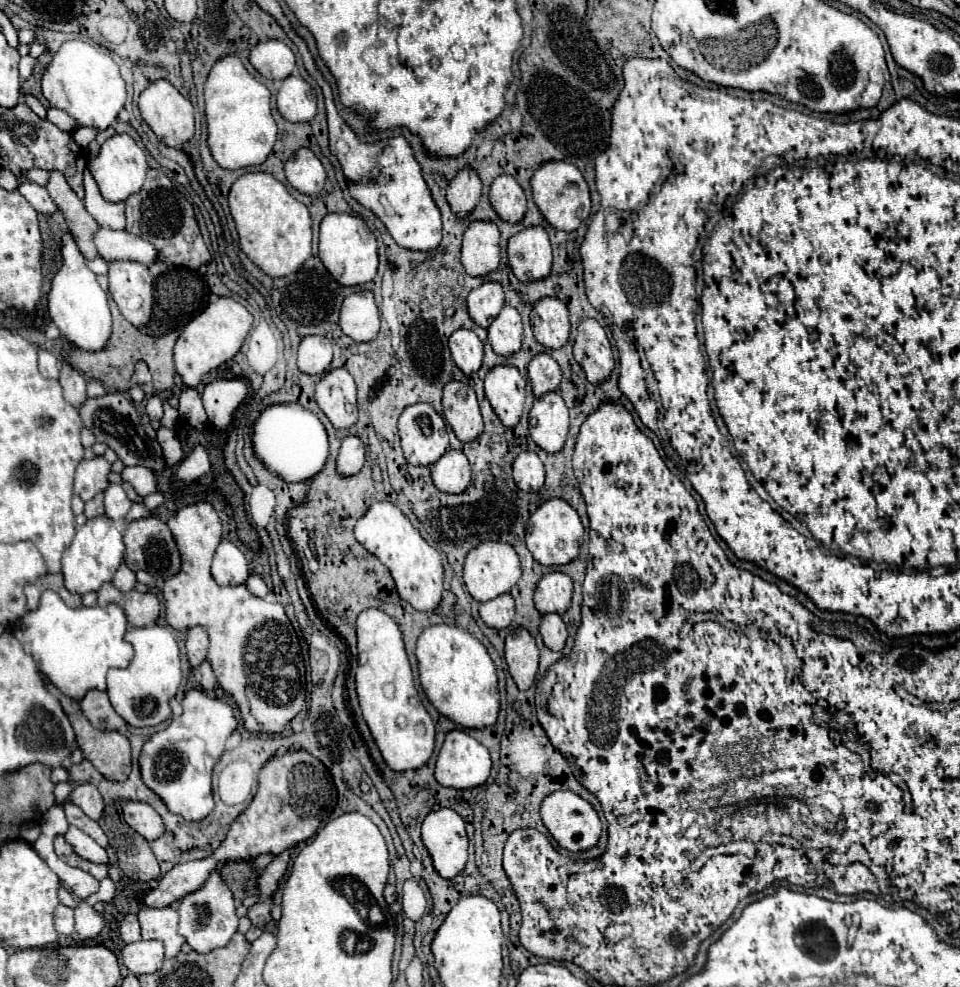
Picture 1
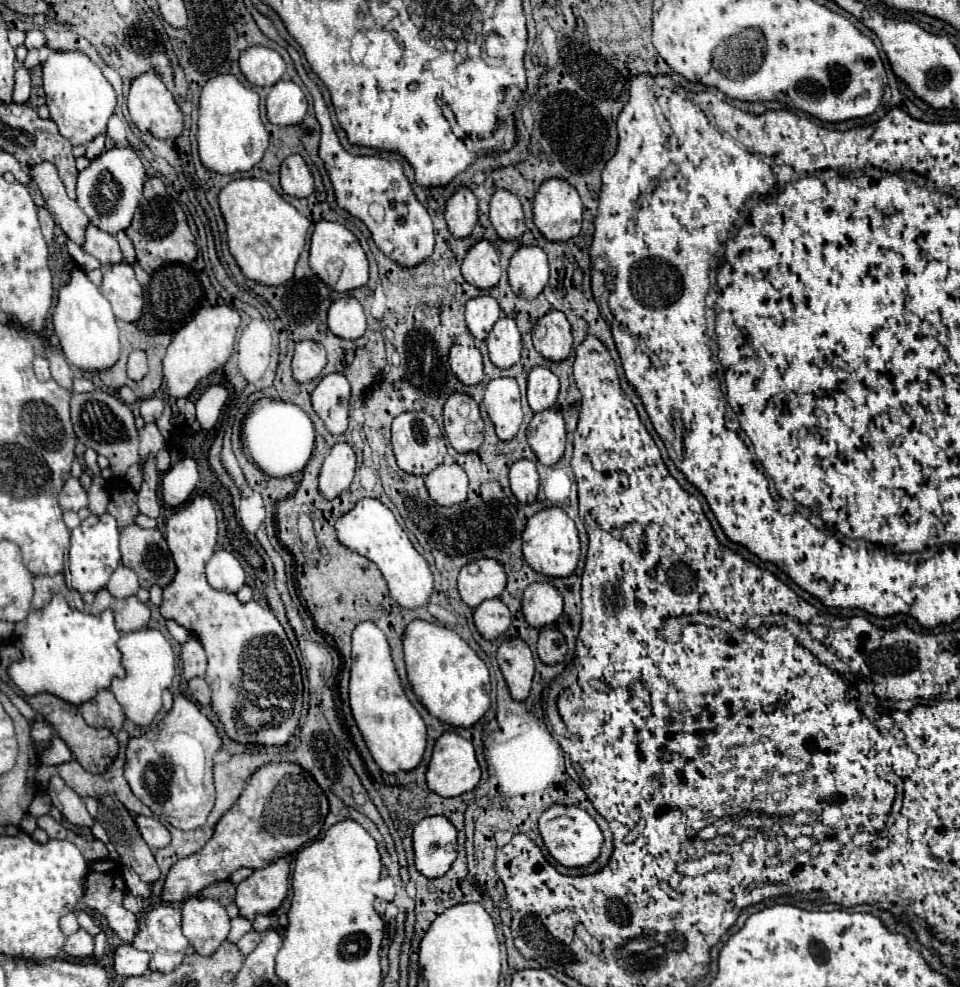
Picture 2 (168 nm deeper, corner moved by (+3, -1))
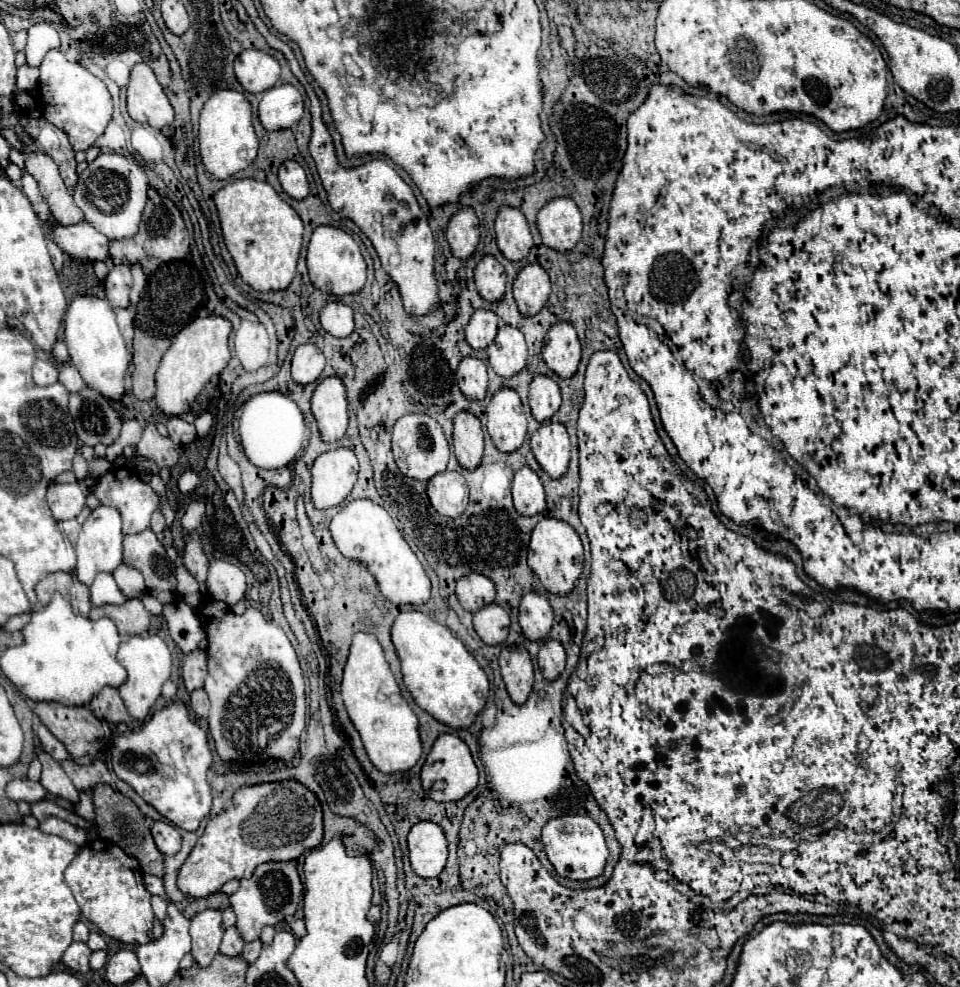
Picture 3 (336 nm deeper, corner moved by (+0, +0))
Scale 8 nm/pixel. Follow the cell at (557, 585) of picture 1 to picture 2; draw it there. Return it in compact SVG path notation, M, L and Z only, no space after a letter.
M534 582L526 588L522 600L522 612L526 622L534 628L552 626L564 608L562 594L550 582Z

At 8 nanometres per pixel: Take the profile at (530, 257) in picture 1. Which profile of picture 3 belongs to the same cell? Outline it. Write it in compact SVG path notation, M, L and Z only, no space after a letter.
M537 263L523 267L517 279L513 281L513 295L521 315L527 317L537 315L547 303L549 293L551 293L551 281L545 269Z

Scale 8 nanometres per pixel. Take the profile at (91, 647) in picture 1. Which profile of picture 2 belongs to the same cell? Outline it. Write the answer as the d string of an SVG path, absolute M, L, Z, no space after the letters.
M54 594L54 596L52 596L52 600L50 600L50 602L48 602L48 604L44 606L44 608L40 608L40 610L34 610L34 612L30 612L30 614L26 616L26 620L22 620L22 622L18 622L18 624L16 624L16 630L14 630L14 634L12 634L12 642L14 642L14 646L18 646L18 650L22 652L22 660L20 660L20 662L14 662L14 664L12 664L10 668L8 668L8 676L10 676L12 680L14 680L14 684L16 684L16 686L18 686L18 688L20 688L20 690L22 690L24 694L38 694L40 690L48 690L50 694L56 694L58 698L64 698L66 702L72 702L72 704L76 704L76 706L80 706L80 702L86 702L88 698L94 698L98 690L104 690L104 688L110 688L110 682L112 682L112 678L116 678L116 676L118 676L118 678L122 678L122 676L124 676L124 666L122 666L122 652L120 652L120 650L118 650L118 646L116 646L116 642L118 642L118 638L120 638L120 632L118 632L118 630L116 630L116 626L114 626L114 614L112 614L112 610L104 610L104 612L102 612L102 614L98 614L98 616L94 616L94 614L88 614L88 612L83 612L83 611L84 611L83 600L82 600L82 610L78 610L78 608L72 608L72 606L68 604L68 600L66 600L66 598L62 596L62 594Z

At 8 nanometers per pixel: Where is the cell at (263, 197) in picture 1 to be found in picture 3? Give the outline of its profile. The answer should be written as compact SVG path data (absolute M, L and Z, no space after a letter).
M235 179L215 193L223 241L235 261L241 279L255 291L283 291L295 277L301 251L303 221L277 191L263 181Z

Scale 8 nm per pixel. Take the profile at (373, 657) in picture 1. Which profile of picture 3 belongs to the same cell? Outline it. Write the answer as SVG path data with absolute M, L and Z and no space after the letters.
M357 633L353 637L349 659L343 669L341 695L349 719L353 721L371 763L381 773L409 771L419 761L421 757L419 721L411 707L407 705L407 701L403 699L375 635Z

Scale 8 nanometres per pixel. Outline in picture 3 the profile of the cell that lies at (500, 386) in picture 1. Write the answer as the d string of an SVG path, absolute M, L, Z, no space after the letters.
M501 389L487 405L487 431L493 445L503 453L517 451L527 435L527 419L519 395L513 389Z

